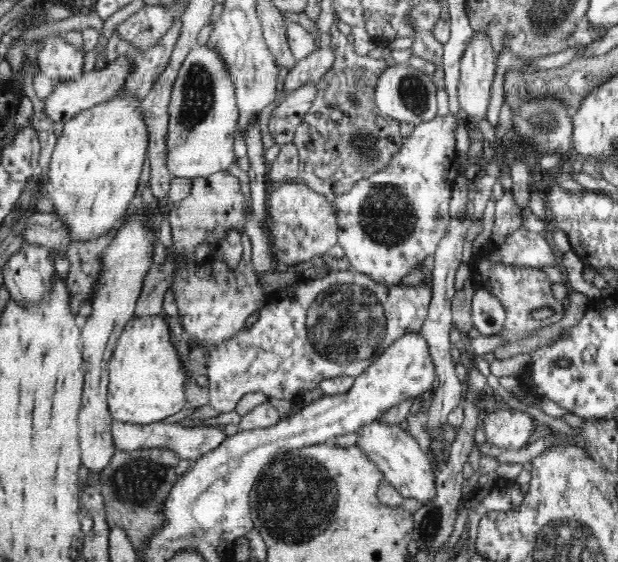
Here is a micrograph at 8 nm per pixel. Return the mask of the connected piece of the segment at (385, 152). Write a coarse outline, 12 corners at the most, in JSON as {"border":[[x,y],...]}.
{"border":[[339,18],[335,58],[296,130],[320,195],[378,174],[402,145],[375,102],[388,67],[358,56]]}

